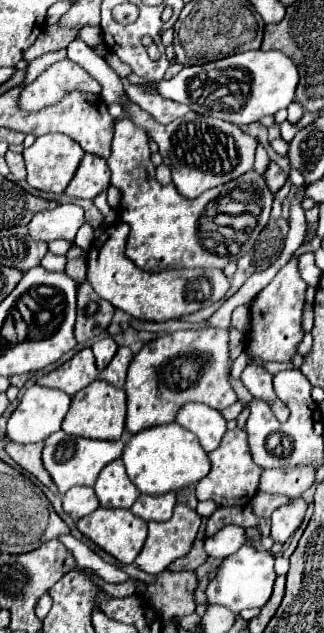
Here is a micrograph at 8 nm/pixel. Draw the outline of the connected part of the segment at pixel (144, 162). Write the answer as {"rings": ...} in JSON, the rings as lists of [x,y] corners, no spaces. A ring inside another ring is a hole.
{"rings":[[[122,117],[116,123],[116,133],[114,133],[114,139],[112,139],[112,155],[108,159],[108,167],[112,171],[112,185],[122,191],[122,201],[120,201],[120,207],[118,207],[120,219],[130,225],[130,237],[128,237],[128,245],[126,245],[126,255],[140,269],[152,271],[148,267],[148,259],[156,259],[158,261],[158,265],[154,267],[154,271],[164,271],[164,269],[210,269],[221,266],[223,257],[213,254],[214,252],[212,251],[208,251],[200,243],[200,229],[198,229],[200,227],[202,211],[206,209],[206,203],[210,203],[212,199],[216,199],[218,187],[202,193],[198,199],[186,199],[186,197],[182,197],[176,191],[174,185],[166,185],[164,187],[164,185],[156,183],[154,181],[154,165],[150,163],[148,135],[142,129],[138,129],[128,117]]]}

